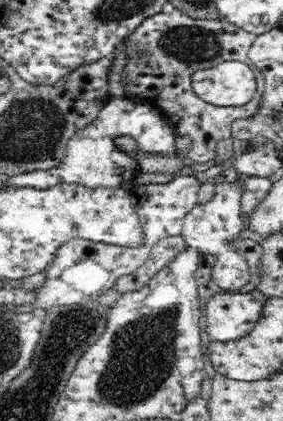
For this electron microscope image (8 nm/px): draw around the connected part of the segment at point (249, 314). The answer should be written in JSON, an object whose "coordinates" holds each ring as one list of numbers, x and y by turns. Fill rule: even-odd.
{"coordinates":[[257,290,244,294,227,292,213,295,205,309,207,334,221,342,243,338,253,330,266,299]]}

